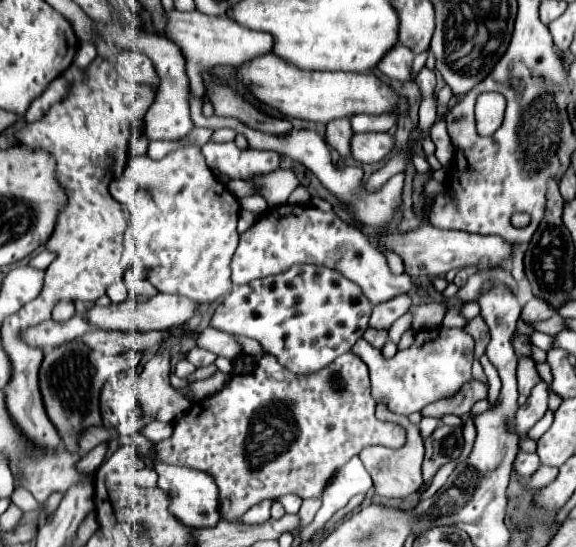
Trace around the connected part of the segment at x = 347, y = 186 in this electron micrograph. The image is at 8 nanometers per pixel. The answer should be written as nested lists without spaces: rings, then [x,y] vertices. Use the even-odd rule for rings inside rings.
[[[190,98],[190,106],[192,106],[192,120],[194,120],[196,126],[204,126],[204,128],[212,128],[212,130],[230,126],[238,134],[244,134],[248,138],[248,144],[252,148],[274,150],[274,152],[286,154],[292,160],[304,164],[322,182],[322,186],[326,190],[330,190],[346,208],[350,208],[350,212],[358,218],[360,224],[372,226],[372,228],[382,228],[382,226],[388,226],[390,222],[394,222],[400,216],[400,208],[402,208],[402,184],[404,184],[404,174],[402,172],[394,174],[384,186],[380,186],[378,190],[370,192],[370,190],[366,190],[366,186],[362,182],[362,168],[354,168],[354,166],[340,168],[338,164],[334,164],[332,158],[330,158],[330,148],[328,148],[326,140],[318,132],[314,132],[314,130],[292,128],[290,132],[286,132],[286,136],[266,136],[266,132],[252,130],[252,128],[244,126],[242,122],[238,122],[236,118],[220,118],[216,114],[212,118],[204,118],[202,116],[202,102],[198,102],[196,98]]]

